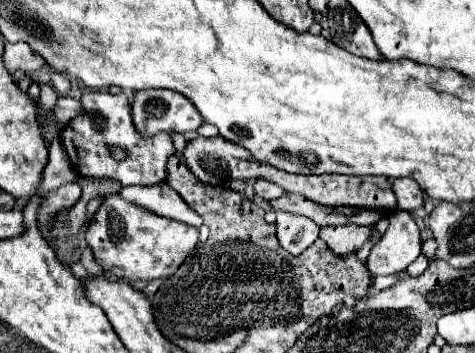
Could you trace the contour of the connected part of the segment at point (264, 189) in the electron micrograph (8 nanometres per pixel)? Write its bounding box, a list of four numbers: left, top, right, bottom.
[254,178,286,200]

